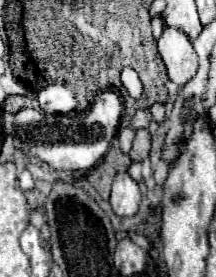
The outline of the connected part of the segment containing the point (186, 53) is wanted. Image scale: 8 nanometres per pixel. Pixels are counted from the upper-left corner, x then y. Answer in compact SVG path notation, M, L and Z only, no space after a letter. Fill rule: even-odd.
M165 26L163 34L157 40L159 46L159 54L167 66L167 74L173 82L177 82L179 86L187 84L199 66L199 58L193 50L193 44L189 40L189 36L185 32L181 32L179 28L171 28Z

